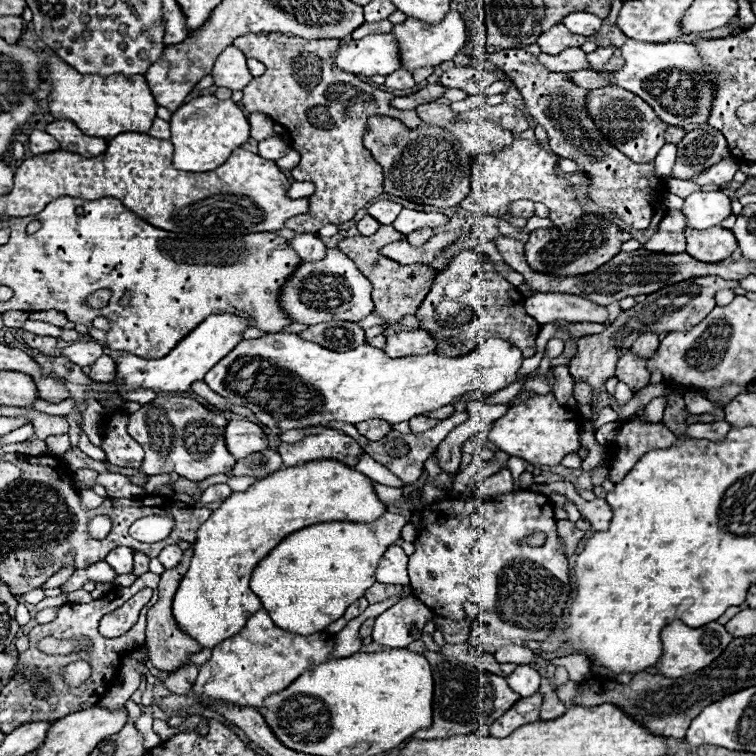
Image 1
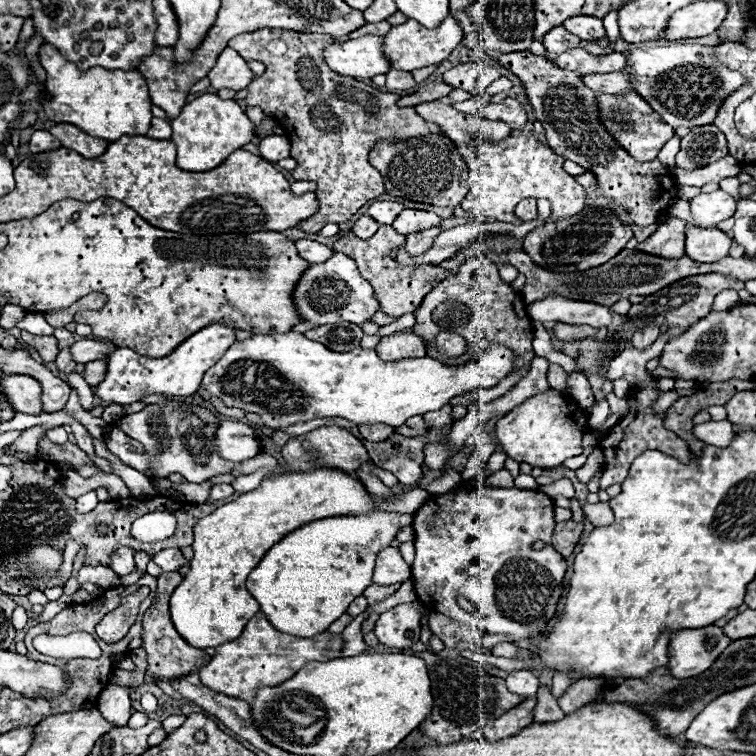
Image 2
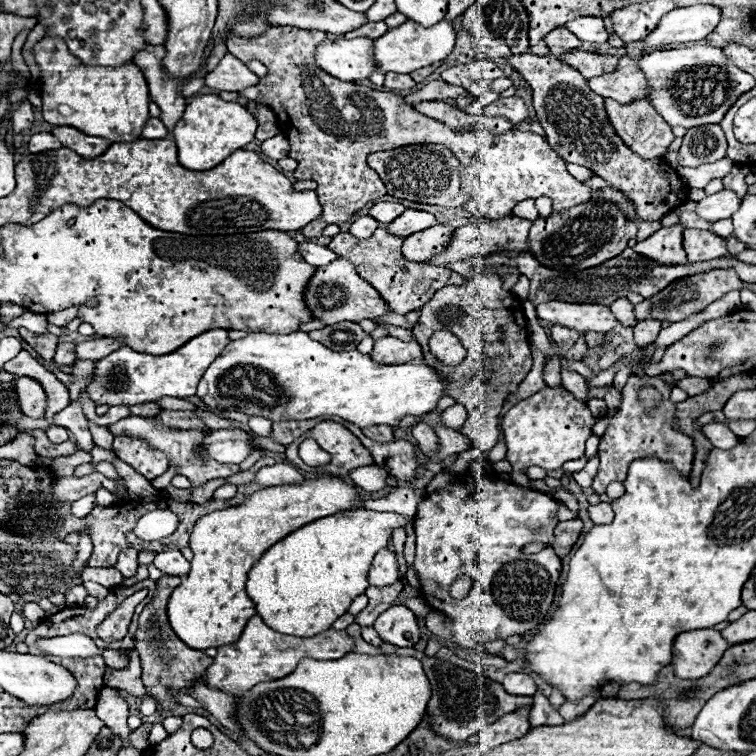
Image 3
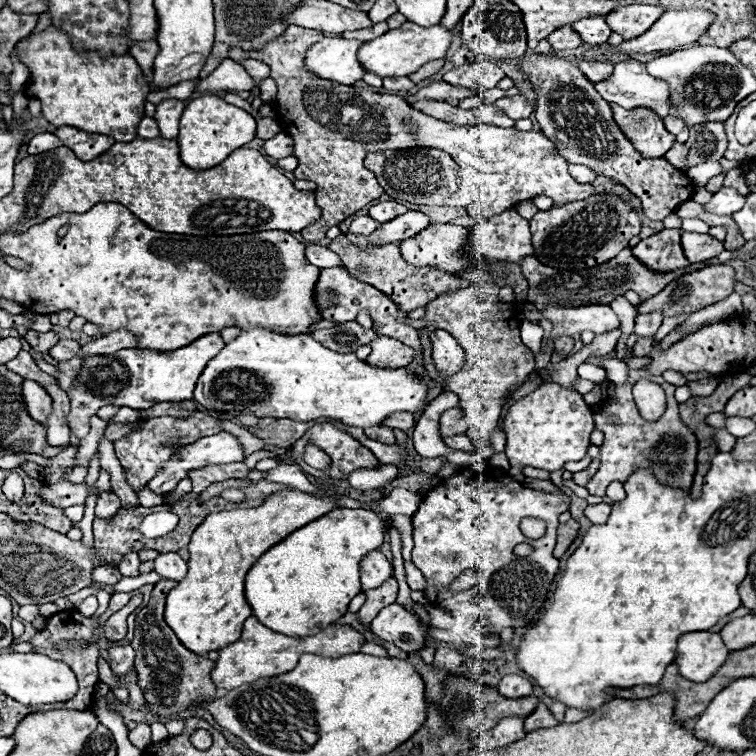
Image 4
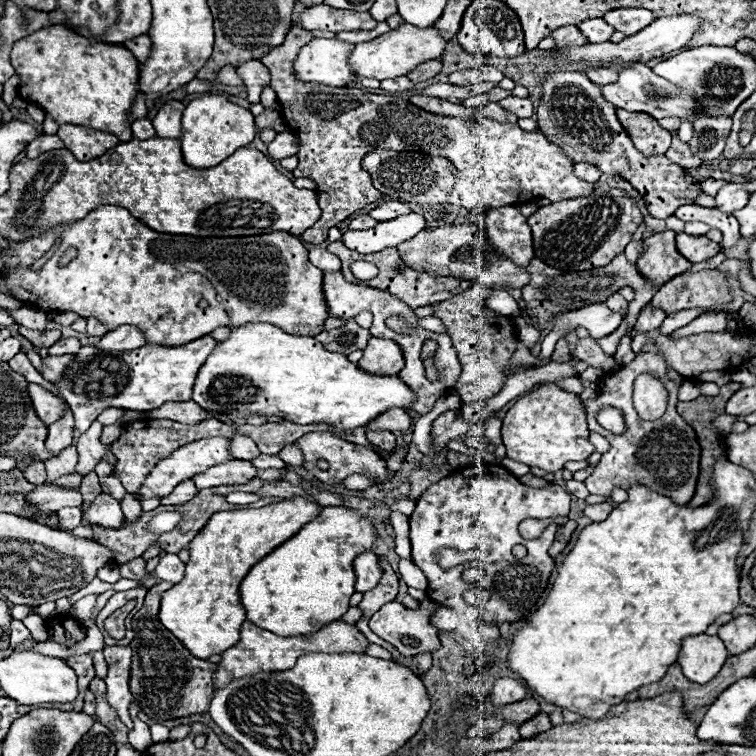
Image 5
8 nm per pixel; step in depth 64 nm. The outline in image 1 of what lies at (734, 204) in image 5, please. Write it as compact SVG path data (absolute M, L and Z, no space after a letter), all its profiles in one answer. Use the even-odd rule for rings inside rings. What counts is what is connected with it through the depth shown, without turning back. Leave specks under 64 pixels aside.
M720 190L694 192L684 200L682 212L690 228L706 230L718 226L726 216L730 216L732 206L730 206L730 198Z

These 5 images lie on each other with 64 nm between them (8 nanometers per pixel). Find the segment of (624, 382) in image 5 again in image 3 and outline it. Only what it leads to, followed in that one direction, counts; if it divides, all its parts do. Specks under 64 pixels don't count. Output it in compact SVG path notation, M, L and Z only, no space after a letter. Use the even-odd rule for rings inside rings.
M646 374L628 378L628 384L622 390L622 406L612 416L612 422L610 422L606 434L600 438L600 450L598 450L600 470L598 470L594 484L592 484L596 494L604 494L606 486L610 482L624 482L628 468L630 468L630 462L636 458L642 458L642 456L650 456L650 454L658 456L660 460L672 462L676 466L676 470L680 470L682 474L690 474L692 460L694 460L694 444L686 434L672 428L676 404L672 404L668 398L670 398L670 388L664 384L662 378L646 376ZM642 386L652 386L652 388L660 390L662 404L654 410L652 416L646 414L646 408L638 400L638 390Z

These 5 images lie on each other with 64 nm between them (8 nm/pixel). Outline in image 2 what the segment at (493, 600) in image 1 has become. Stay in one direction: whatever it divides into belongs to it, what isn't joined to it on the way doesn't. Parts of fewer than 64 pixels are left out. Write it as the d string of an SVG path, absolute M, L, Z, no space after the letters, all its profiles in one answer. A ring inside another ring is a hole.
M470 482L454 488L448 494L428 498L428 502L414 514L412 524L416 532L416 558L410 568L418 600L428 610L472 624L476 644L488 650L500 642L516 642L540 636L546 630L546 624L556 616L556 608L564 592L562 584L566 560L554 550L534 550L532 542L542 540L548 544L554 534L554 524L554 500L536 490L488 488L482 482ZM458 596L468 598L476 606L476 614L464 612L456 602Z

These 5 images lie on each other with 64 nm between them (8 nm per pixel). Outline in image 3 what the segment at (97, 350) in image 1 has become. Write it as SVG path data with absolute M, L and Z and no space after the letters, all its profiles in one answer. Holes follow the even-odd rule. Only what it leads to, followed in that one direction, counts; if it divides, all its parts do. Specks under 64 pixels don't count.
M98 338L98 340L86 340L76 344L76 358L78 360L100 360L108 356L110 352L118 350L122 346L122 340L114 338Z

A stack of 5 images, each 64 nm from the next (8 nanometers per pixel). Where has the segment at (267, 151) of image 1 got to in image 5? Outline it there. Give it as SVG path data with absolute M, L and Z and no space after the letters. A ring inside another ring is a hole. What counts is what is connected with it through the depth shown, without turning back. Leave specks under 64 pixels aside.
M280 132L270 144L268 144L268 154L276 160L294 156L298 152L298 138L292 132Z

